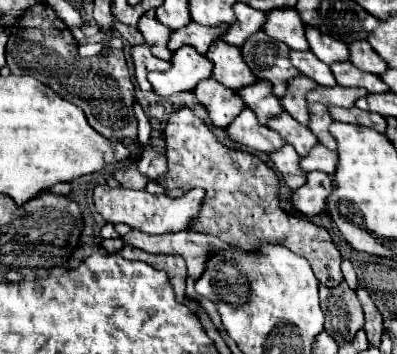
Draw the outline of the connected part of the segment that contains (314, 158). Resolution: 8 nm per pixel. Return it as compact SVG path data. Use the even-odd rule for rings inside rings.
M316 144L310 150L310 156L302 158L302 170L304 172L320 170L320 172L326 172L326 174L332 176L336 166L338 166L338 152L332 152L326 146L322 146L322 144Z

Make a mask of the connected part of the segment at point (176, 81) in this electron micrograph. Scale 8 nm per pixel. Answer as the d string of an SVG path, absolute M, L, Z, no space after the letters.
M178 48L172 56L172 68L166 72L150 72L148 80L156 94L172 96L182 90L194 90L200 80L212 76L212 66L194 48Z

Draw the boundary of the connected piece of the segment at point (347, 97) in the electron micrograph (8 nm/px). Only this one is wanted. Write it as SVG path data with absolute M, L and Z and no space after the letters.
M318 86L314 92L310 92L306 96L308 102L322 102L326 106L344 106L344 108L352 108L356 104L358 98L366 96L368 90L364 88L344 88L344 86Z

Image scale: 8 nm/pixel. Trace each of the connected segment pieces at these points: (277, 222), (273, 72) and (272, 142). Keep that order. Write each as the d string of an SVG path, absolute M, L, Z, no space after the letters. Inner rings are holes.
M182 106L170 114L164 132L168 172L156 182L162 184L170 196L182 196L190 188L202 188L206 192L198 220L194 220L190 230L218 236L222 242L238 246L242 250L252 250L260 240L278 242L288 250L304 256L310 262L320 284L332 288L342 282L342 256L334 246L328 230L312 224L310 220L294 218L282 210L280 180L266 162L254 154L224 146L188 106Z
M266 32L254 34L242 46L242 54L246 64L260 80L268 80L274 84L274 94L282 98L286 94L286 84L290 78L300 76L298 68L290 64L290 48L270 36Z
M244 108L234 118L234 124L228 126L228 134L232 140L266 154L272 154L286 144L282 136L278 136L278 132L258 124L258 118L254 116L254 112L250 112L250 108Z

